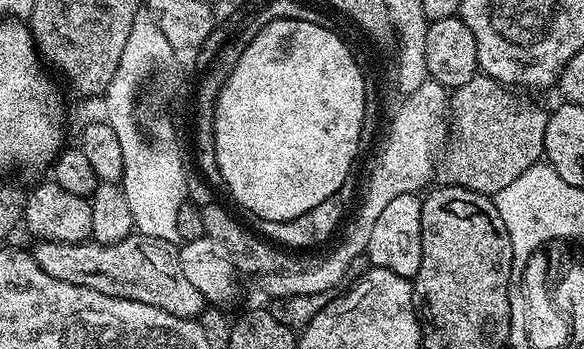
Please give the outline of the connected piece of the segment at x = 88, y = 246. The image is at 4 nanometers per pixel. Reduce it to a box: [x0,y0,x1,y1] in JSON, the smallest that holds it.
[31,234,206,320]

